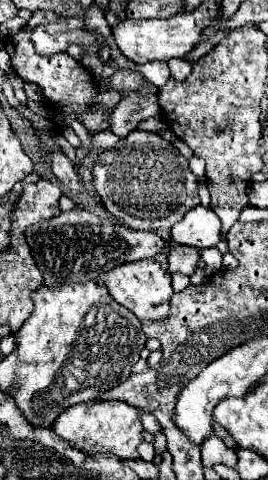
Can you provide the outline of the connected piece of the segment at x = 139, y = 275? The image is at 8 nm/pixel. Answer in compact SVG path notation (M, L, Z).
M143 259L139 263L125 263L125 267L115 267L115 271L103 275L103 283L107 285L111 297L133 311L141 321L147 319L165 319L169 315L169 299L173 295L171 275L153 259Z

